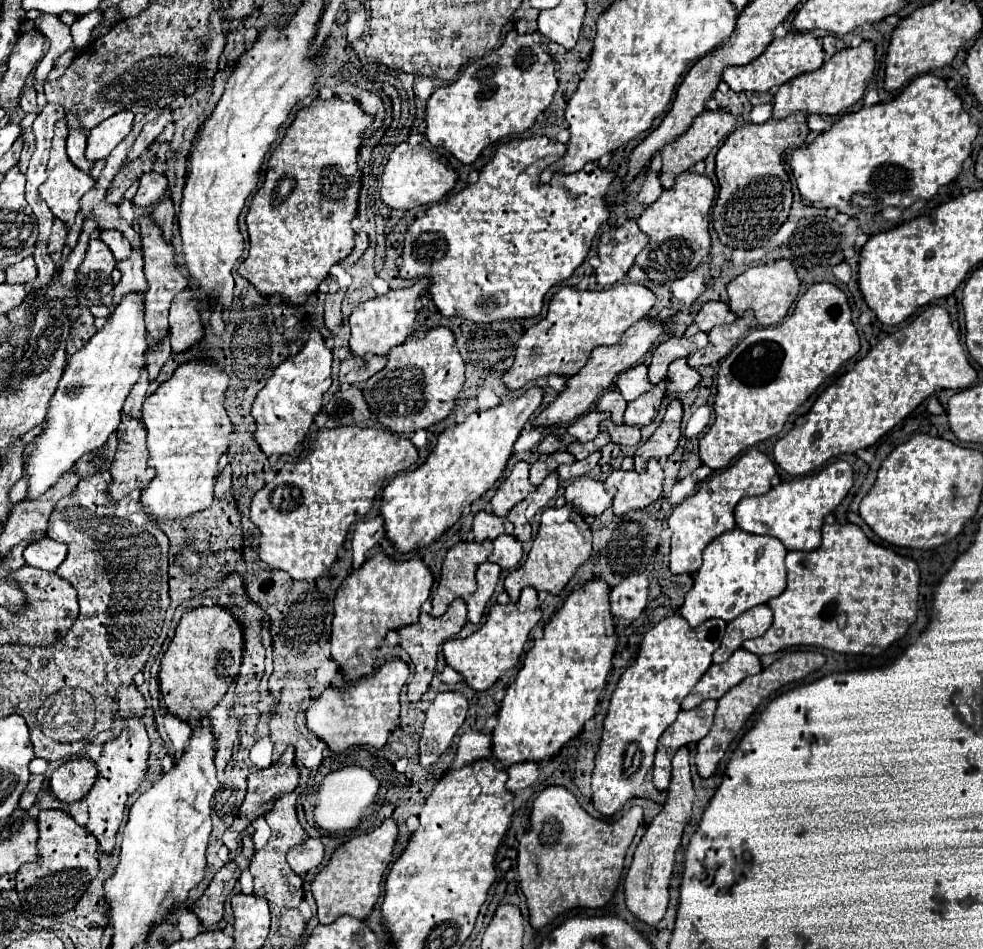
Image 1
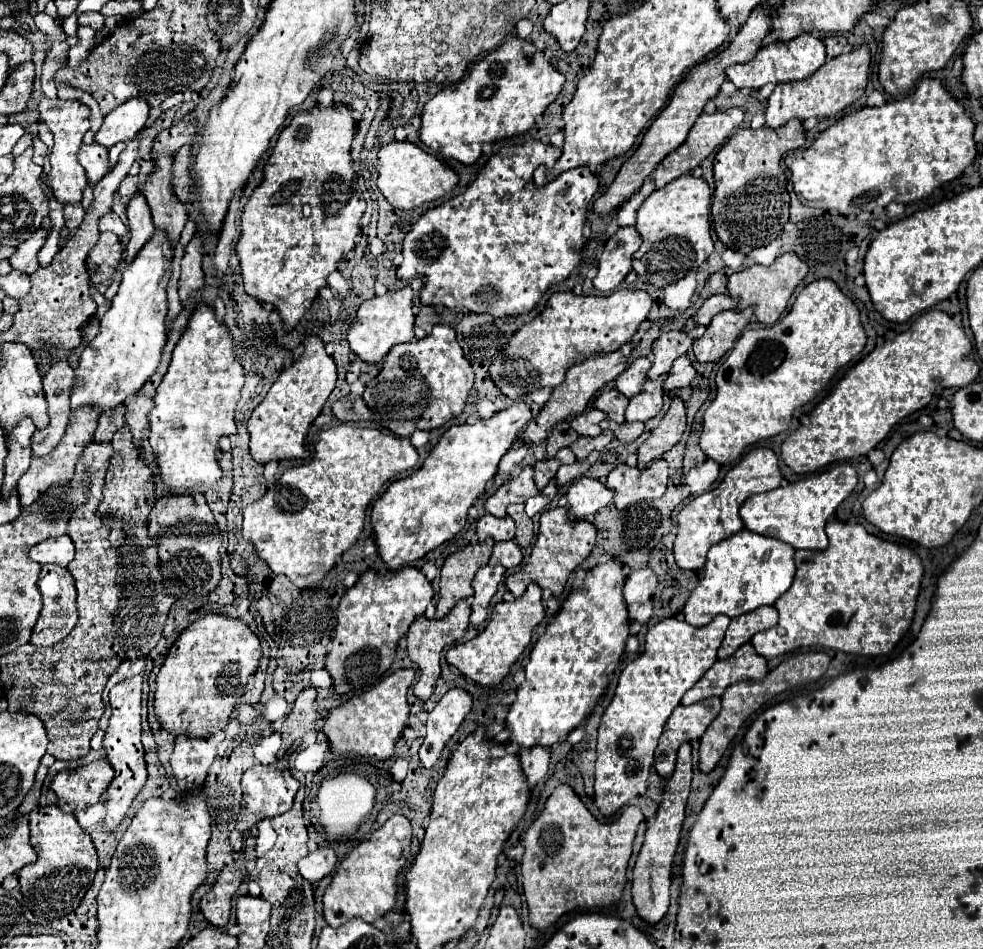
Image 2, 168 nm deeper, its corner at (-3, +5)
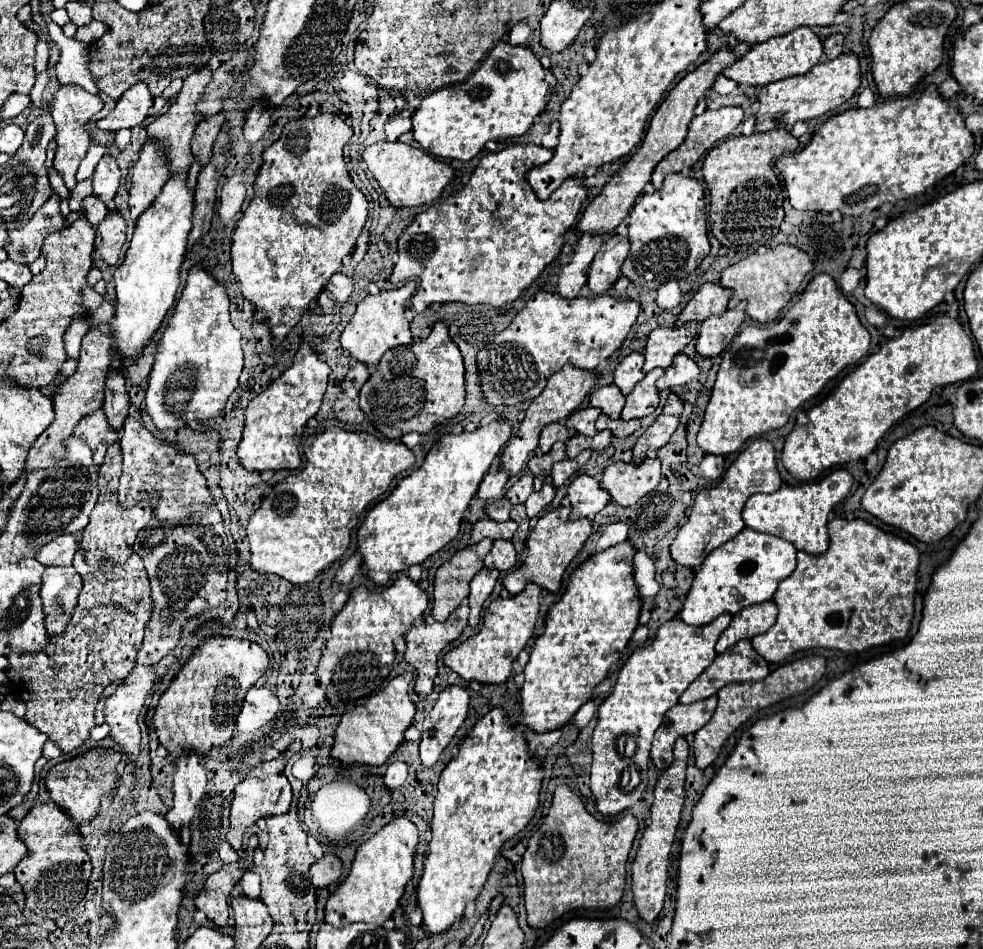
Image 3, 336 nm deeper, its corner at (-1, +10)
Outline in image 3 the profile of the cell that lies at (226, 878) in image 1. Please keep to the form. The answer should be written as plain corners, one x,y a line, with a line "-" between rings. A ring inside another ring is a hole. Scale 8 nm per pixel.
239,859
235,863
223,865
219,871
211,873
205,881
205,887
195,899
199,911
203,911
217,927
225,927
229,913
227,913
227,899
235,887
235,883
243,877
249,869
247,859

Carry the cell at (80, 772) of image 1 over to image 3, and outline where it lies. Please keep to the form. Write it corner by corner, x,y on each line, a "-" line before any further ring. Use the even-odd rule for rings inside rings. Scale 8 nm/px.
91,749
87,753
81,753
69,761
63,761
59,765
55,765
45,779
45,785
51,793
51,799
69,813
69,817
73,819
73,823
81,823
87,819
93,819
101,807
101,801
105,797
111,797
119,777
117,777
117,763
121,761
121,753
113,751
113,749

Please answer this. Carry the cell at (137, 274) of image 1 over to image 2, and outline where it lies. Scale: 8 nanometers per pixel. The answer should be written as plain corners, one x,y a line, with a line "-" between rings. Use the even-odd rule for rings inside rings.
135,192
135,196
129,200
127,218
131,226
131,238
127,244
127,262
131,262
141,250
143,242
147,242
155,230
151,220
151,208
147,206
147,200
141,192

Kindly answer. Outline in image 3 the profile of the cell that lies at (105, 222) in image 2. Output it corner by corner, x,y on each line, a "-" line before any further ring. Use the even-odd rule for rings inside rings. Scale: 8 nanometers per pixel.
91,195
91,197
87,197
87,199
83,201
81,211
83,211
83,215
87,217
87,221
89,221
93,227
95,227
97,223
101,223
101,221
111,213
111,209
109,209
99,197
95,197
95,195

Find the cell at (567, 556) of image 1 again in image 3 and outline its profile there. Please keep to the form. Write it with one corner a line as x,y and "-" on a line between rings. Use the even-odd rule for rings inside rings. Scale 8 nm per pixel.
559,507
559,509
551,509
547,513
543,513
537,521
537,525
531,529
529,533
529,539
527,539
527,555
521,563
519,569
511,571
505,579
503,579
503,585
505,589
511,593
511,595
517,595
525,589
527,583
537,583
539,587
551,591
551,593
557,593
559,587
561,587
561,577
567,569
567,565
573,561
573,557
581,551
583,543
589,539
593,527
591,527
591,521
587,519
577,519
577,521
571,521
569,519
569,513
571,513
571,507

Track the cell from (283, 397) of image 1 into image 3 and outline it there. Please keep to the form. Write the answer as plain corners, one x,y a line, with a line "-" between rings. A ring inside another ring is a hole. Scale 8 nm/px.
301,343
293,365
283,371
263,393
251,399
245,409
245,431
237,447
237,455
245,469
265,471
265,469
297,469
301,464
299,445
303,427
319,407
323,393
327,389
327,377
331,367
319,359
319,355
307,345

